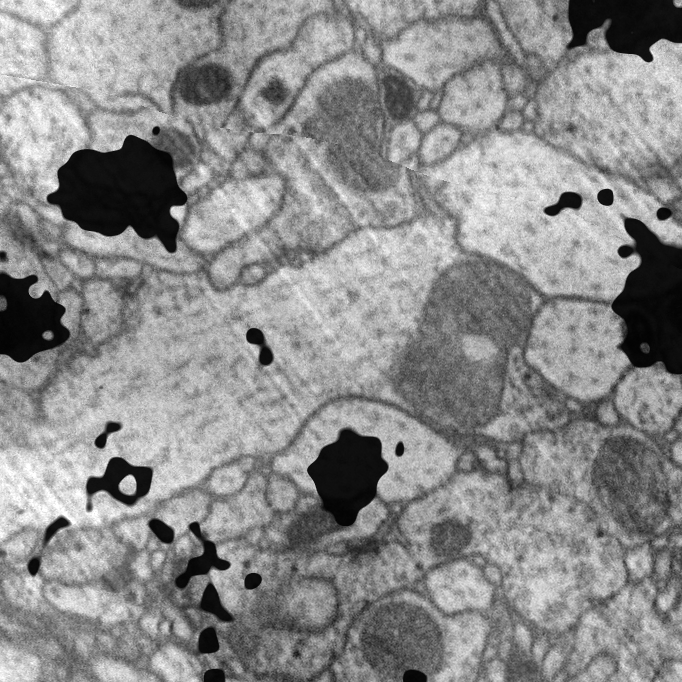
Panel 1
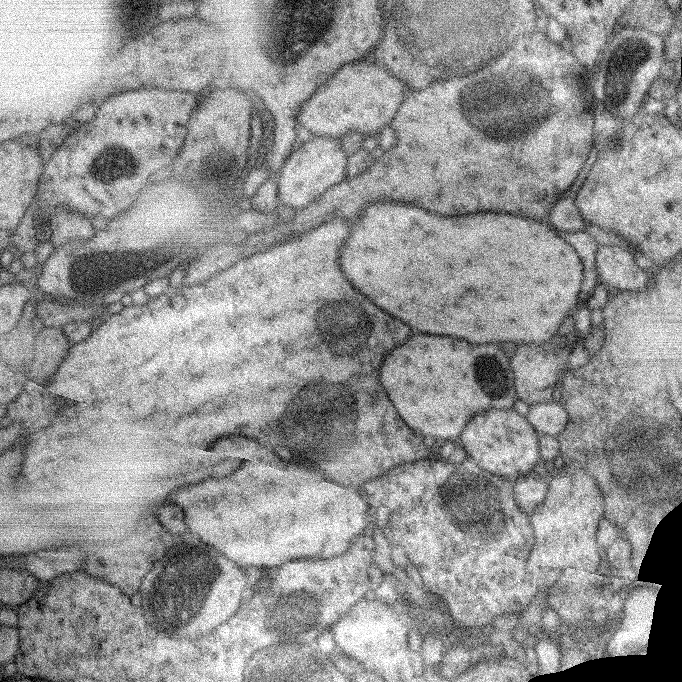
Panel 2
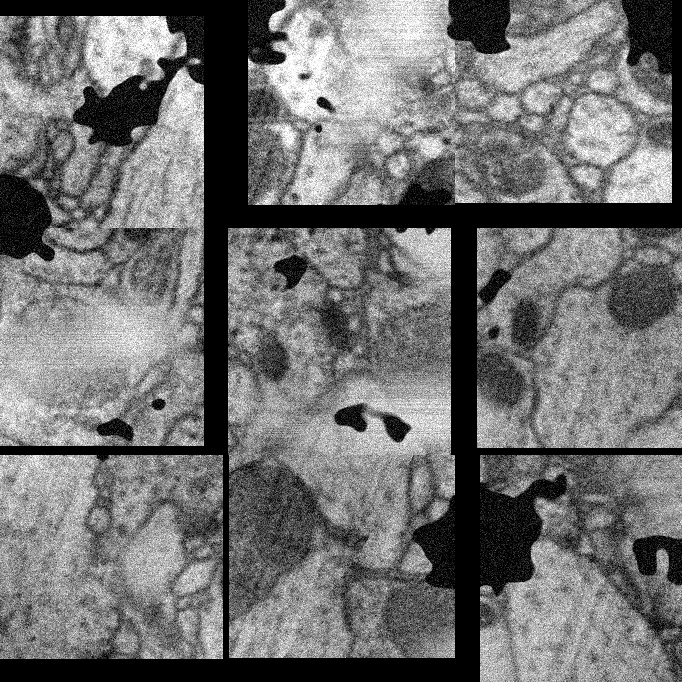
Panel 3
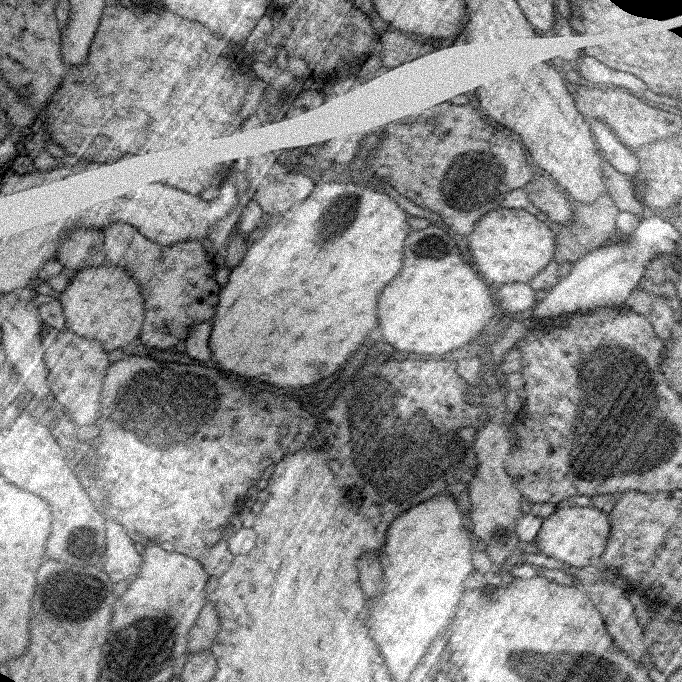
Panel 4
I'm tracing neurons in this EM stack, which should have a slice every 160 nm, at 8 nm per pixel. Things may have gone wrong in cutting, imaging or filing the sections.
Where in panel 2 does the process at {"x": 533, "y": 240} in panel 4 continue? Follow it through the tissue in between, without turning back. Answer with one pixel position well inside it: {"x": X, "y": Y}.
{"x": 502, "y": 442}

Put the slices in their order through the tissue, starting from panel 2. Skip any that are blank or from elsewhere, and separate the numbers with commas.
2, 1, 3, 4

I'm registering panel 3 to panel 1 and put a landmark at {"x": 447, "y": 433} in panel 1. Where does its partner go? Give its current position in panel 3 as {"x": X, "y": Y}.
{"x": 370, "y": 358}

